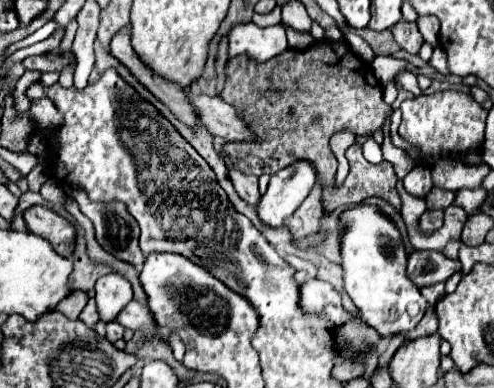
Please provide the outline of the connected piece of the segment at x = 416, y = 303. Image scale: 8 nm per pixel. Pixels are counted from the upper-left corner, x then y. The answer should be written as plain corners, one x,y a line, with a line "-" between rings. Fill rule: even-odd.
359,205
357,209
343,213
341,225
345,227
341,237
345,291
359,307
361,319
381,337
403,335
417,327
427,309
427,301
405,273
407,255
397,227
373,205

